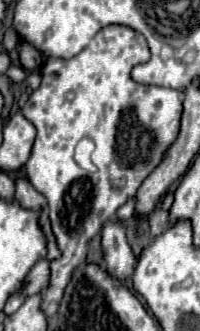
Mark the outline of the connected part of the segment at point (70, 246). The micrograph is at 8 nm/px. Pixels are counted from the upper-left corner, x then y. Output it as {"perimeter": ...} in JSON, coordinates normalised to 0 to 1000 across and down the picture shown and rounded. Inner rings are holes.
{"perimeter":[[[555,73],[535,85],[505,85],[485,109],[455,121],[455,133],[395,157],[365,175],[235,175],[215,169],[205,193],[205,260],[165,272],[145,290],[115,350],[185,387],[185,417],[165,435],[165,459],[145,489],[125,495],[125,532],[155,550],[155,562],[205,580],[235,598],[245,616],[245,659],[255,659],[255,689],[285,719],[305,779],[245,792],[255,804],[255,858],[215,882],[215,937],[255,912],[295,912],[315,894],[325,864],[355,846],[365,816],[425,792],[435,773],[435,737],[455,719],[475,719],[515,677],[575,653],[575,640],[655,598],[675,592],[695,556],[795,502],[815,483],[835,447],[875,429],[875,411],[895,405],[895,369],[915,314],[905,314],[905,284],[865,266],[825,260],[735,260],[665,248],[655,211],[685,193],[735,187],[745,169],[745,139],[735,121],[715,115],[705,97],[675,97],[665,85]],[[405,417],[455,417],[475,435],[585,435],[585,477],[545,477],[535,465],[485,471],[485,520],[455,526],[415,514],[375,483],[375,435]]]}

